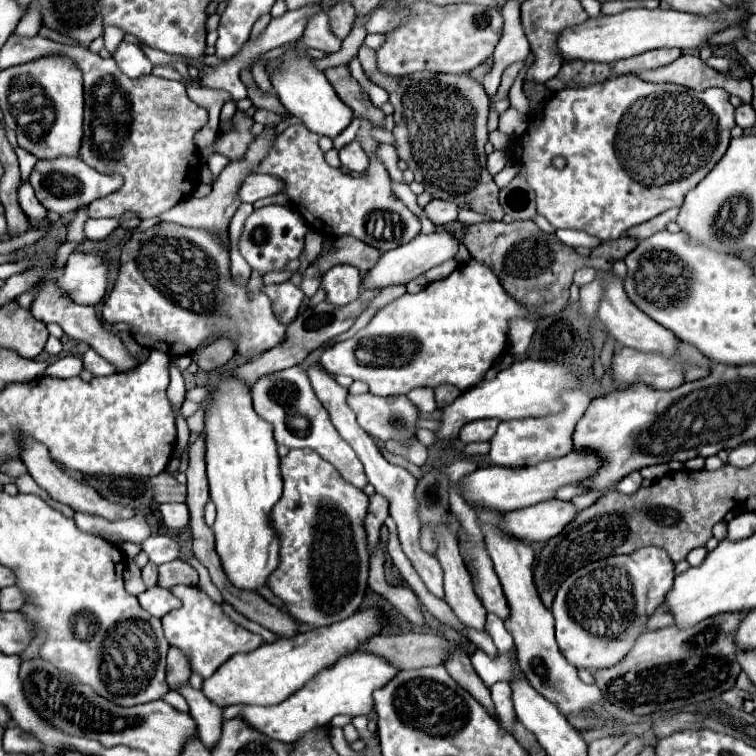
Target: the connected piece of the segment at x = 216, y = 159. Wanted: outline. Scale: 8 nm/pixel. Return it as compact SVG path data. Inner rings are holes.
M210 153L210 155L206 157L206 167L210 169L214 181L216 181L216 177L220 175L220 171L222 171L226 165L228 165L228 159L226 159L224 155L220 155L220 153Z

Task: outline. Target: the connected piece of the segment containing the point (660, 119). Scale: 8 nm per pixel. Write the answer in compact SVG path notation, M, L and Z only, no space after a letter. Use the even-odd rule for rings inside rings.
M620 75L612 77L604 83L596 85L586 85L586 87L574 87L574 89L562 89L552 95L548 105L544 107L544 115L540 123L530 125L528 131L516 139L516 159L520 159L522 169L520 175L526 177L528 185L536 191L536 203L538 203L538 213L546 217L556 229L584 229L586 233L598 237L600 241L610 241L618 239L622 233L626 233L630 227L640 225L666 209L680 207L684 201L684 195L694 189L710 171L712 167L724 157L728 145L730 145L730 131L734 127L734 107L728 101L728 93L724 89L706 89L706 91L694 91L682 85L672 85L672 83L646 83L638 79L636 75ZM556 155L562 155L566 159L564 169L556 169L552 165L552 159Z

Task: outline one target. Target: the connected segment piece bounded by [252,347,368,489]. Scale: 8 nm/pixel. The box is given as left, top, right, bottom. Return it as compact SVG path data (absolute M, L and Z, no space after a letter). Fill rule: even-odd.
M320 347L314 353L310 353L302 365L294 365L284 371L276 371L272 375L260 377L260 381L256 381L252 385L254 409L262 419L266 419L268 423L274 425L274 439L278 445L286 445L288 449L308 447L308 449L316 451L322 459L332 463L348 483L352 483L358 489L364 489L364 485L368 481L366 481L360 459L356 457L354 449L340 437L340 433L336 431L336 427L330 421L328 411L324 409L324 405L320 403L320 399L312 391L312 385L308 383L306 369L310 365L318 363L324 349L328 349L328 347Z

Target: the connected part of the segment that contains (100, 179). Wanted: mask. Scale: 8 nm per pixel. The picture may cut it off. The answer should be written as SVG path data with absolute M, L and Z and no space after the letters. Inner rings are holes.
M62 157L54 161L38 161L32 175L30 175L30 185L36 191L38 201L48 209L58 215L64 215L68 211L76 211L80 207L88 207L94 199L106 197L122 187L124 179L120 175L104 175L96 173L92 167L88 167L82 159L74 157Z

